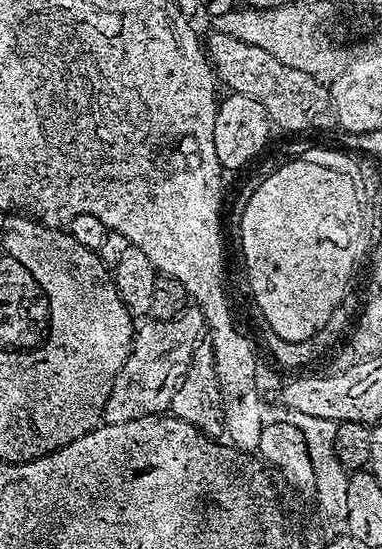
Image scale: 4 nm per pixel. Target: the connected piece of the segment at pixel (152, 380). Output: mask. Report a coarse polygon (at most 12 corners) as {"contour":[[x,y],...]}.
{"contour":[[200,307],[136,326],[106,425],[168,414],[201,332]]}

